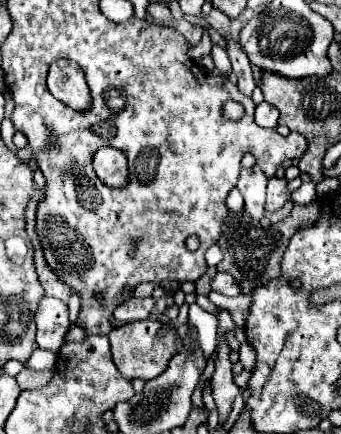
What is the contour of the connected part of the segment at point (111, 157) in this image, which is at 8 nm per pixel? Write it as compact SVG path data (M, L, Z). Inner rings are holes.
M102 147L95 153L92 165L104 185L128 185L128 161L122 151L113 147Z

